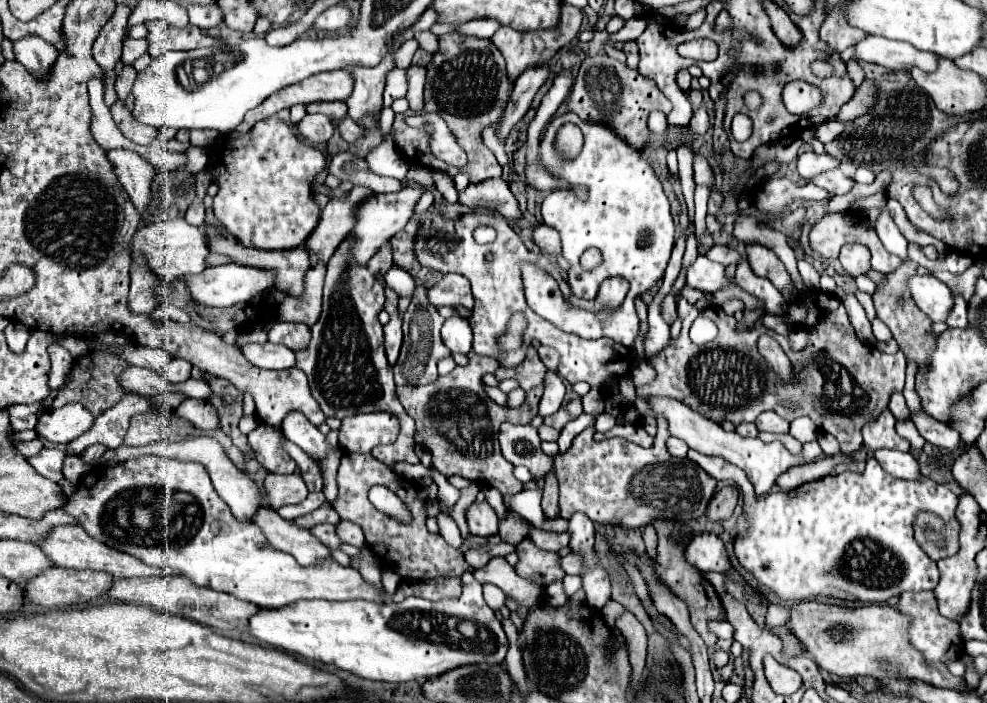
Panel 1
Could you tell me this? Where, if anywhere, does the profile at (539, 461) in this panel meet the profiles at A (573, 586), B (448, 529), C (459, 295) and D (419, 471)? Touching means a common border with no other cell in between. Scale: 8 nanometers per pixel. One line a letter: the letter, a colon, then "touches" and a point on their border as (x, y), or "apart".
A: apart
B: apart
C: apart
D: apart

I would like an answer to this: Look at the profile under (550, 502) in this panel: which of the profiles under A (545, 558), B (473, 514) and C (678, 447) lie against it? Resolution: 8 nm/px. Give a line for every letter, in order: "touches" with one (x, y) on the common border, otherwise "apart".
A: apart
B: apart
C: apart

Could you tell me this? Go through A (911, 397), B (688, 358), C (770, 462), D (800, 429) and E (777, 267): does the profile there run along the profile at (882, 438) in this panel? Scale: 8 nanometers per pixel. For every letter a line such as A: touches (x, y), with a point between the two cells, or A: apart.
A: apart
B: touches (868, 423)
C: apart
D: apart
E: apart

